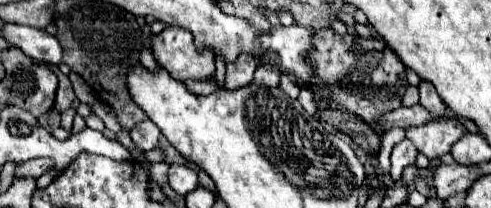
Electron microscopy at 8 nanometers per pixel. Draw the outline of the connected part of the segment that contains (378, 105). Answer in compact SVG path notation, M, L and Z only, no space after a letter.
M330 27L318 29L312 35L312 51L308 53L308 61L312 65L312 77L306 85L310 91L314 91L320 99L330 97L346 111L358 115L378 135L384 133L374 117L398 109L408 87L406 67L384 41L374 37L364 39L350 33L340 35Z

